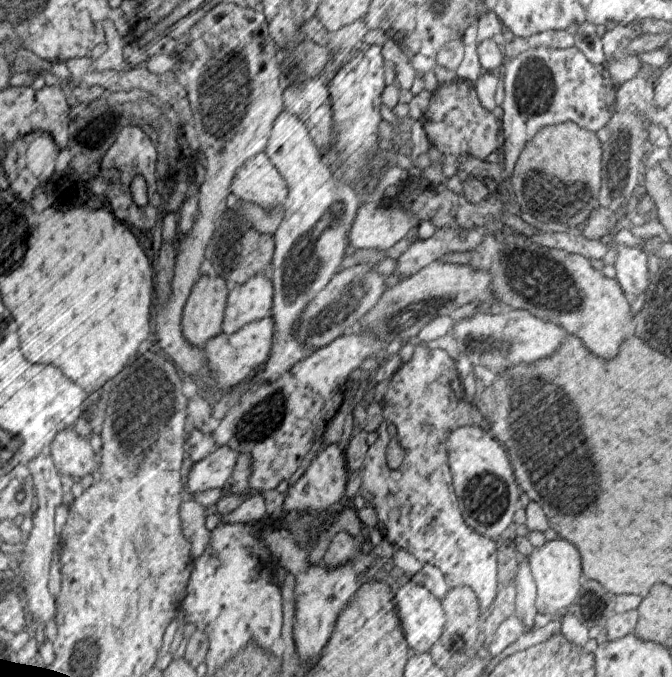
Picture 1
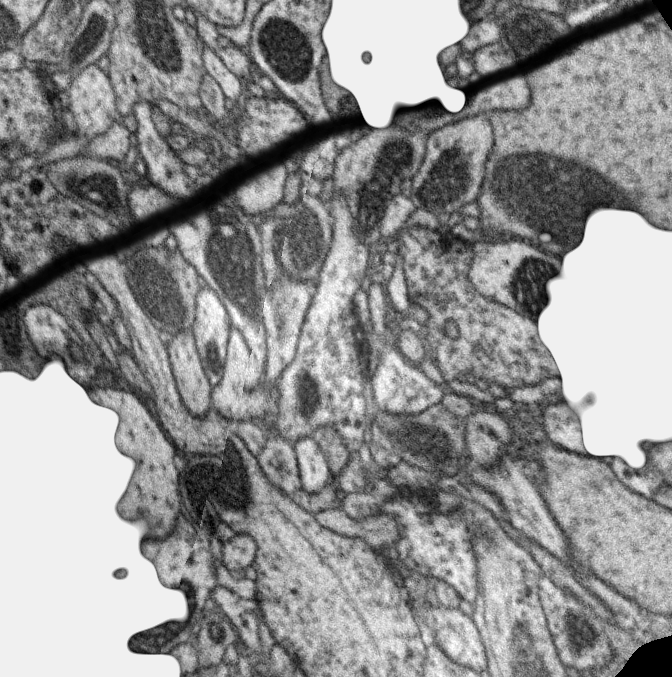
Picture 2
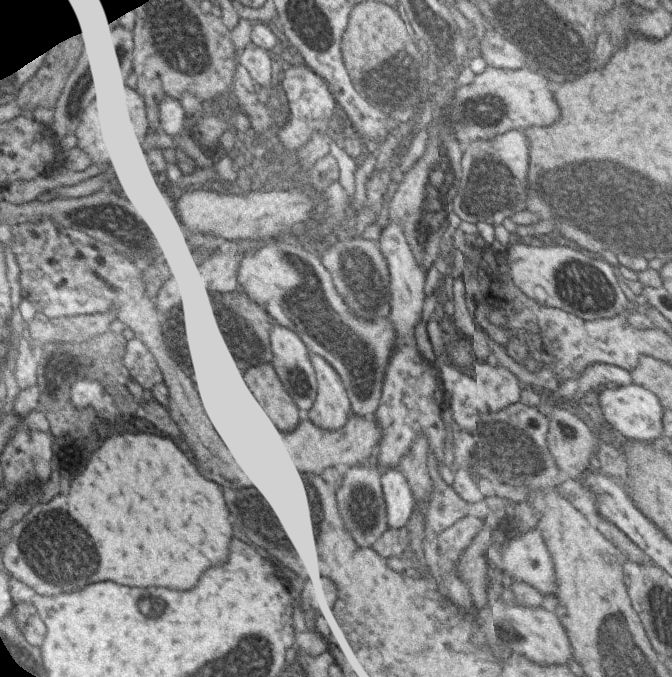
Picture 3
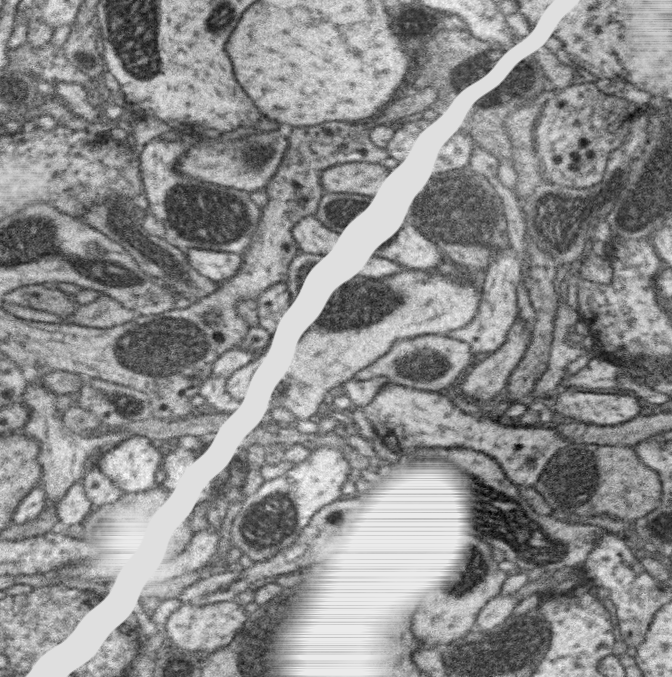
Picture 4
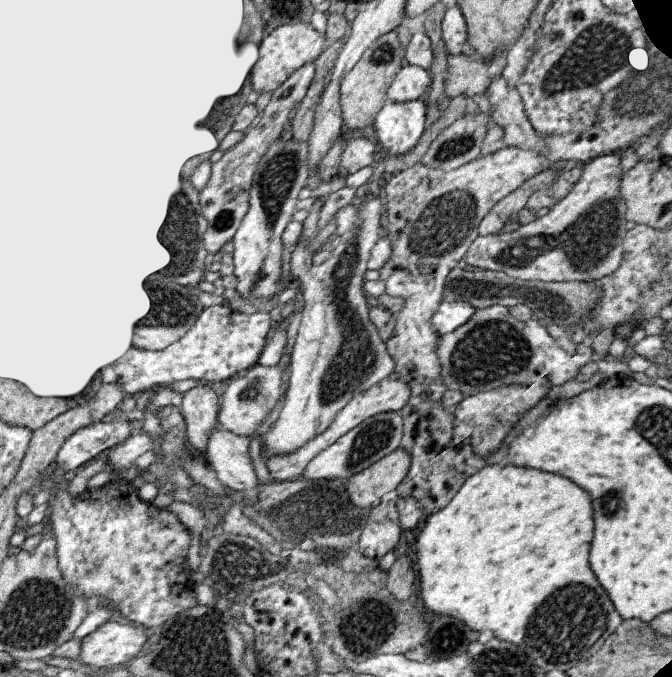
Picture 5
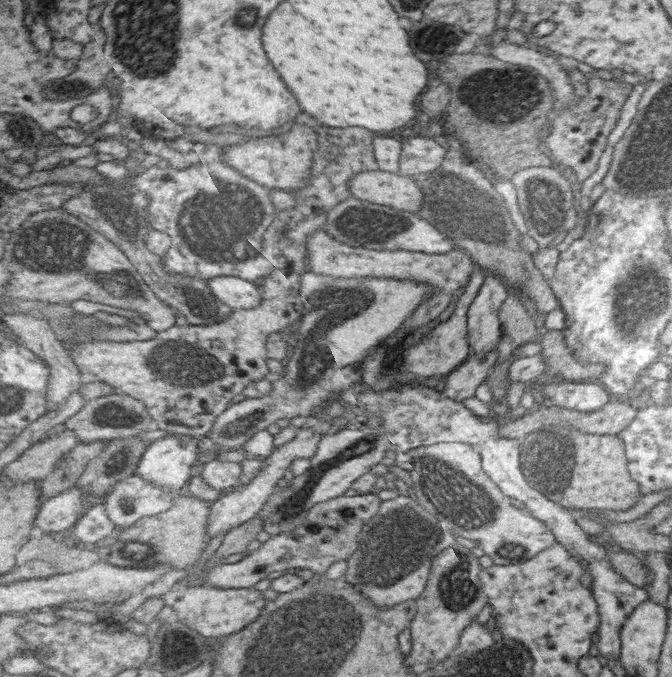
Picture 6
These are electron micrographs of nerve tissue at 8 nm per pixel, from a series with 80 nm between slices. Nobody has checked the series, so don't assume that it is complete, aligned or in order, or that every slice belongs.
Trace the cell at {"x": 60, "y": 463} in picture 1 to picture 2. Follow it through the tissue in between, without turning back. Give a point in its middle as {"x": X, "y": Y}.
{"x": 237, "y": 554}

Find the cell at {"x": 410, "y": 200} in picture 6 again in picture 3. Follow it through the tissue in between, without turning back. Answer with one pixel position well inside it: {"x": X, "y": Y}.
{"x": 283, "y": 411}

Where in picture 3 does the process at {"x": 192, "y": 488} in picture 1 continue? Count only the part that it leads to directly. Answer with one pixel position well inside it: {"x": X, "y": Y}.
{"x": 398, "y": 500}

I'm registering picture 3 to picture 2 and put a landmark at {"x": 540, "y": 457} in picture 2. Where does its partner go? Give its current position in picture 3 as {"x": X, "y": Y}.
{"x": 611, "y": 447}

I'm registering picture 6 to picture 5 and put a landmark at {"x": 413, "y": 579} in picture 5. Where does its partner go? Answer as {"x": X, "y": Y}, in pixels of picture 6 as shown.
{"x": 417, "y": 102}

